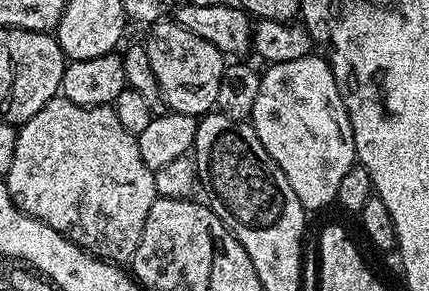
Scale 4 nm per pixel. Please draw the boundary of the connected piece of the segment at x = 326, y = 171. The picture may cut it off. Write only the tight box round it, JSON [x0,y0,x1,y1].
[249,53,357,212]

